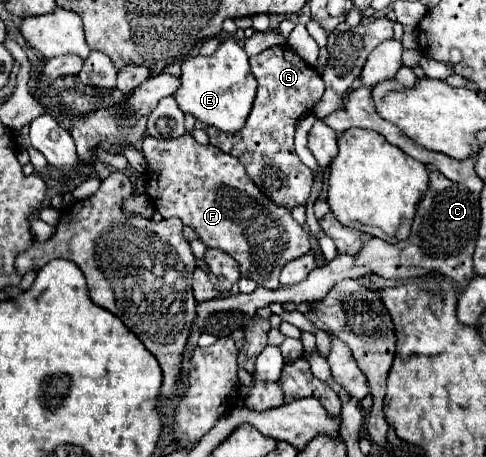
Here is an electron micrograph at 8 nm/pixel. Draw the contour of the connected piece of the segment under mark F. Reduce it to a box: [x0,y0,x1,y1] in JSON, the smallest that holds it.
[142,134,312,290]

